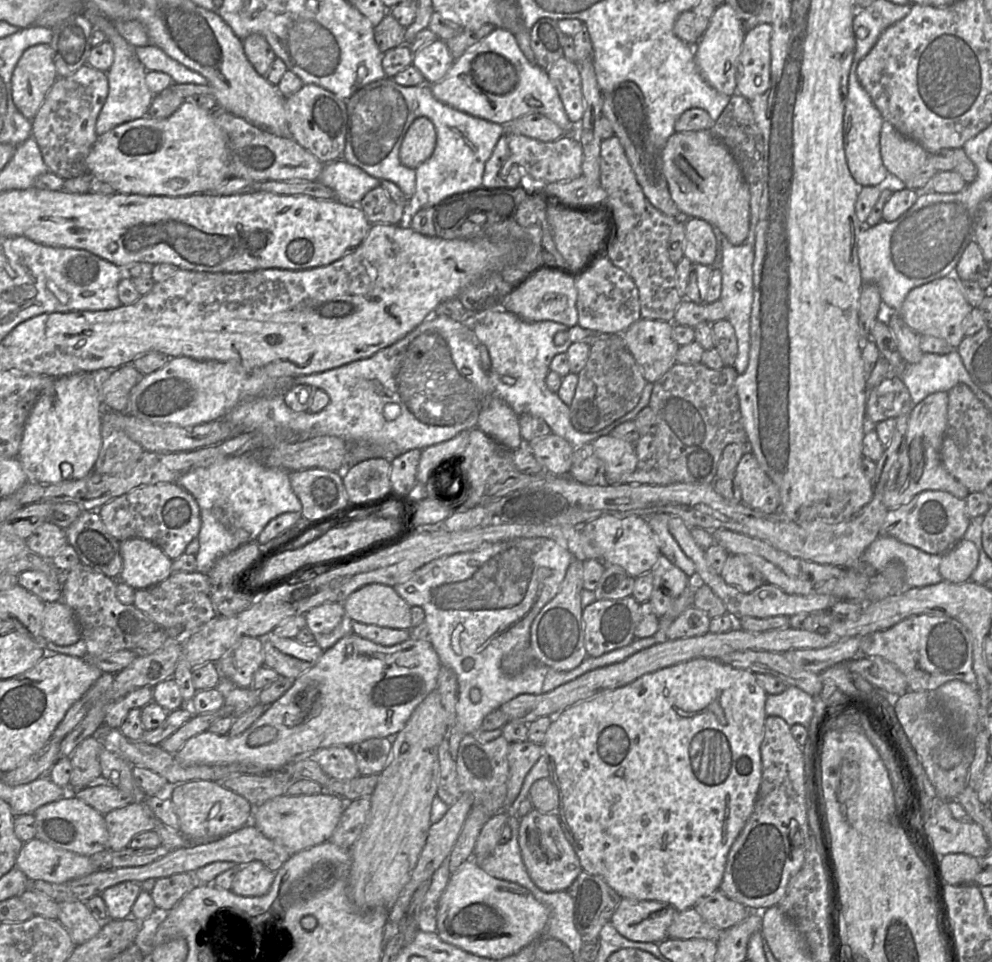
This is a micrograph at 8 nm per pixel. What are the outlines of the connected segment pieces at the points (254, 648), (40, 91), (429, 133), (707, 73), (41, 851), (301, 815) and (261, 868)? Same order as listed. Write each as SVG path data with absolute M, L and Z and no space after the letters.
M244 636L216 663L220 676L231 680L240 688L251 688L255 672L264 665L263 644L260 638Z
M49 44L27 48L11 77L12 99L18 111L30 121L36 116L45 96L58 78Z
M424 116L417 117L409 126L399 149L401 163L416 169L433 153L436 146L436 129Z
M723 3L715 9L709 25L694 48L696 64L706 82L721 94L736 93L737 59L742 50L746 30L735 10Z
M37 837L24 842L15 861L30 881L63 883L96 871L90 857L56 848Z
M326 791L306 796L283 794L254 807L251 823L293 855L329 840L346 806L344 799Z
M260 861L240 866L241 869L233 880L231 891L239 896L247 897L265 895L271 888L276 873Z

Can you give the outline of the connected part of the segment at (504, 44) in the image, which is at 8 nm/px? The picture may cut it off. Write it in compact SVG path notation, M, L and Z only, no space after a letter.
M503 27L494 28L489 35L472 45L461 57L454 60L444 78L427 85L430 85L432 94L437 100L459 111L493 123L507 125L521 116L540 113L561 127L566 135L574 135L576 130L576 125L568 118L558 91L547 75L547 70L531 63L521 51L515 36Z

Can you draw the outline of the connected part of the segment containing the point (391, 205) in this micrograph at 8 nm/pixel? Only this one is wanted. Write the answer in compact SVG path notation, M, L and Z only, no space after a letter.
M381 184L370 190L358 206L371 224L398 225L406 219L404 206L394 202Z

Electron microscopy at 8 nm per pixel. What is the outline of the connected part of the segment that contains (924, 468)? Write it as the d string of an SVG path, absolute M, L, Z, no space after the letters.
M934 392L916 404L910 412L904 449L892 466L884 487L883 502L889 510L909 503L917 494L926 490L947 491L962 499L969 495L969 490L945 469L940 459L947 427L948 396L948 392Z

